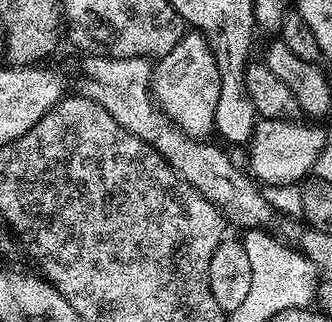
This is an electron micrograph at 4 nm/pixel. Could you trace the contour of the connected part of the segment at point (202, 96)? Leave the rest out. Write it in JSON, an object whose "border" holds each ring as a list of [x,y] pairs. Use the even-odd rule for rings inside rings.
{"border":[[[187,32],[180,43],[153,66],[153,70],[152,92],[158,104],[190,137],[209,138],[214,133],[216,99],[220,99],[220,71],[201,33]]]}

